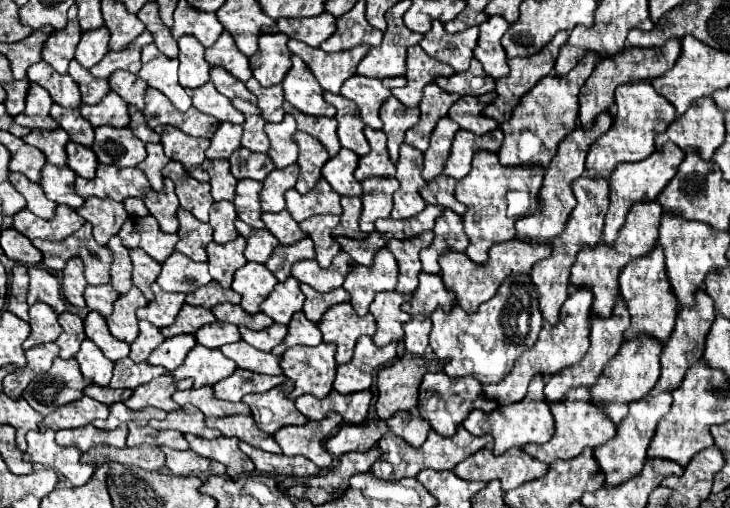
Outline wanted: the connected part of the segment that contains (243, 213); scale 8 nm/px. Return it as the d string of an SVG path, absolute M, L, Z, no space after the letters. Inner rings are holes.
M249 179L239 181L237 195L233 199L239 219L255 229L265 229L265 223L261 221L261 207L259 207L261 189L263 189L263 185L257 181L249 181Z

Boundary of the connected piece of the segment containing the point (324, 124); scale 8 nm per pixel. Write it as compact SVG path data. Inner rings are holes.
M287 101L283 103L283 109L285 109L289 115L295 117L297 129L299 129L299 131L305 131L305 133L309 133L309 135L313 135L313 137L317 137L317 139L325 145L325 149L327 149L327 153L329 153L331 157L341 149L339 139L337 139L337 133L335 133L335 131L337 131L337 121L335 121L335 119L305 115L305 113L301 113L299 109L295 109L293 105L289 105Z

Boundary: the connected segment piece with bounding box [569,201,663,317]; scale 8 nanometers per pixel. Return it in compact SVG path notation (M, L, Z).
M655 201L645 203L645 205L633 205L633 209L629 211L629 217L621 229L621 233L617 235L617 241L607 247L603 243L599 243L595 249L581 249L581 253L577 255L577 261L571 269L571 285L575 289L589 289L593 293L593 309L591 315L593 317L609 317L609 313L613 311L617 297L619 297L619 273L621 269L629 263L635 261L647 253L651 253L657 245L657 229L659 229L659 221L661 221L661 205L657 205Z

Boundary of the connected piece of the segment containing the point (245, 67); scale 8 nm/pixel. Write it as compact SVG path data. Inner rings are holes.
M225 31L217 39L217 43L205 51L205 61L211 67L223 67L243 83L251 79L249 59L237 49L237 45L233 45L233 37L229 37L229 33Z

